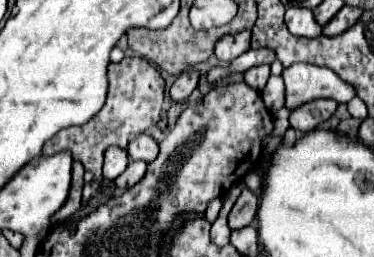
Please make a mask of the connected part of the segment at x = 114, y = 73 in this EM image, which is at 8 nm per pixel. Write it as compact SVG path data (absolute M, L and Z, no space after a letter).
M126 56L118 64L108 64L108 96L102 110L82 126L62 128L52 140L44 144L46 156L60 150L70 150L74 160L80 160L86 170L94 174L94 180L102 180L102 162L108 146L126 146L130 136L148 132L158 120L164 102L164 78L160 72L140 56Z

